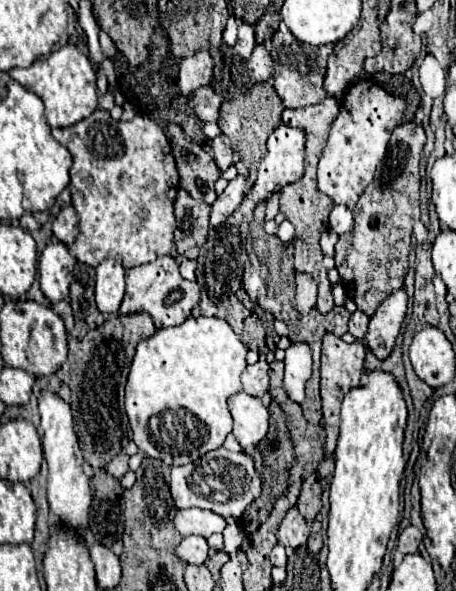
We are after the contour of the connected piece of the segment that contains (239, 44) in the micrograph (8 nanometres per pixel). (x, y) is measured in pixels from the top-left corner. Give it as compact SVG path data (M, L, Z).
M240 21L238 23L238 41L236 41L236 47L234 47L234 53L242 59L250 57L252 49L256 45L256 39L254 39L254 27L246 21Z

